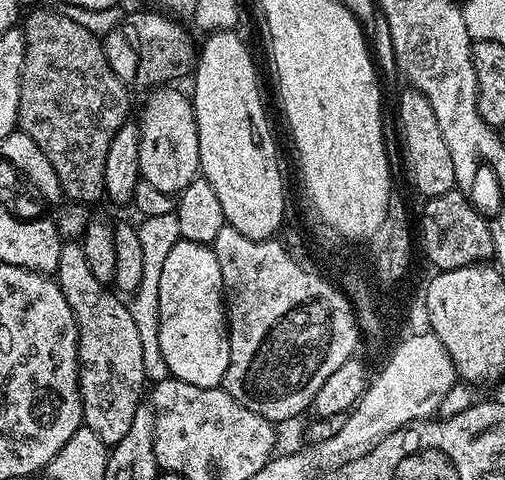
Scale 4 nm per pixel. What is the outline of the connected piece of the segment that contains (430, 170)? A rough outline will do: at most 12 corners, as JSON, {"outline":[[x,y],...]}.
{"outline":[[409,86],[397,104],[405,172],[421,198],[455,188],[431,102]]}

